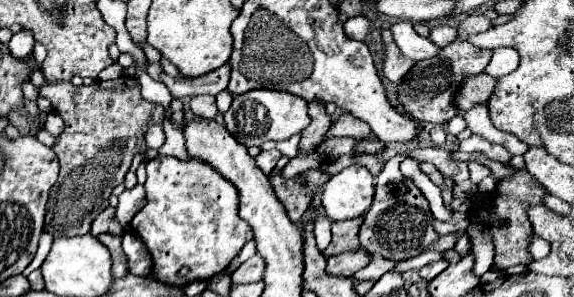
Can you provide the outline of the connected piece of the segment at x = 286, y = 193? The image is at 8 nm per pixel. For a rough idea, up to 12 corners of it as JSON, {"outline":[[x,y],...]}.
{"outline":[[323,169],[291,179],[271,173],[271,185],[287,217],[297,223],[315,193],[329,181]]}

